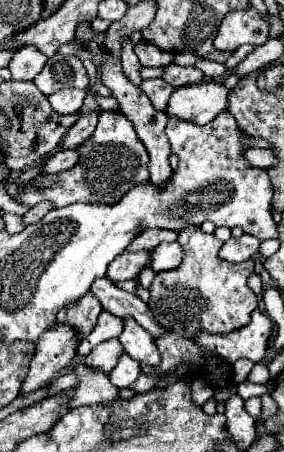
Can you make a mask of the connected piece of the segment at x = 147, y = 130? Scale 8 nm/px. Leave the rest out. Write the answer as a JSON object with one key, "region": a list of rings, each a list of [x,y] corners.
{"region":[[[80,24],[80,26],[78,26],[76,40],[86,40],[86,42],[88,42],[94,64],[102,66],[104,86],[108,86],[110,92],[112,92],[112,96],[122,104],[122,114],[126,114],[126,116],[130,118],[130,122],[132,122],[134,128],[136,128],[138,138],[144,142],[146,150],[148,150],[148,154],[150,154],[150,164],[148,164],[148,170],[150,170],[150,184],[156,186],[156,188],[164,188],[164,186],[170,182],[170,178],[172,178],[172,168],[170,168],[170,162],[168,162],[168,158],[170,158],[172,152],[170,152],[170,142],[168,142],[168,138],[166,138],[166,134],[164,134],[164,128],[166,128],[166,124],[168,124],[168,118],[164,116],[164,112],[158,112],[158,110],[150,104],[150,100],[148,100],[148,96],[146,96],[144,92],[134,92],[134,86],[128,84],[128,80],[126,80],[126,76],[124,76],[124,72],[122,72],[120,60],[110,60],[110,56],[106,56],[106,54],[102,52],[102,36],[104,36],[104,34],[92,34],[90,24]]]}

